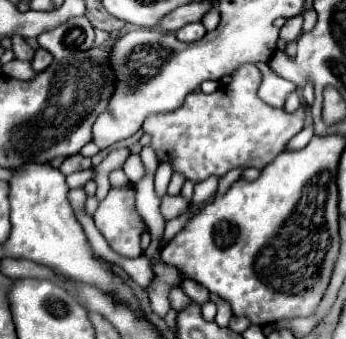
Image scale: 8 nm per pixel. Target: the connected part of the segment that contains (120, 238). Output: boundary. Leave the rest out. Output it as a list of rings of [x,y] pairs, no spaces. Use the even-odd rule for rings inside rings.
[[[132,183],[112,187],[94,215],[98,231],[106,237],[108,245],[124,257],[140,257],[140,237],[146,231],[146,223],[134,205],[134,193]]]

